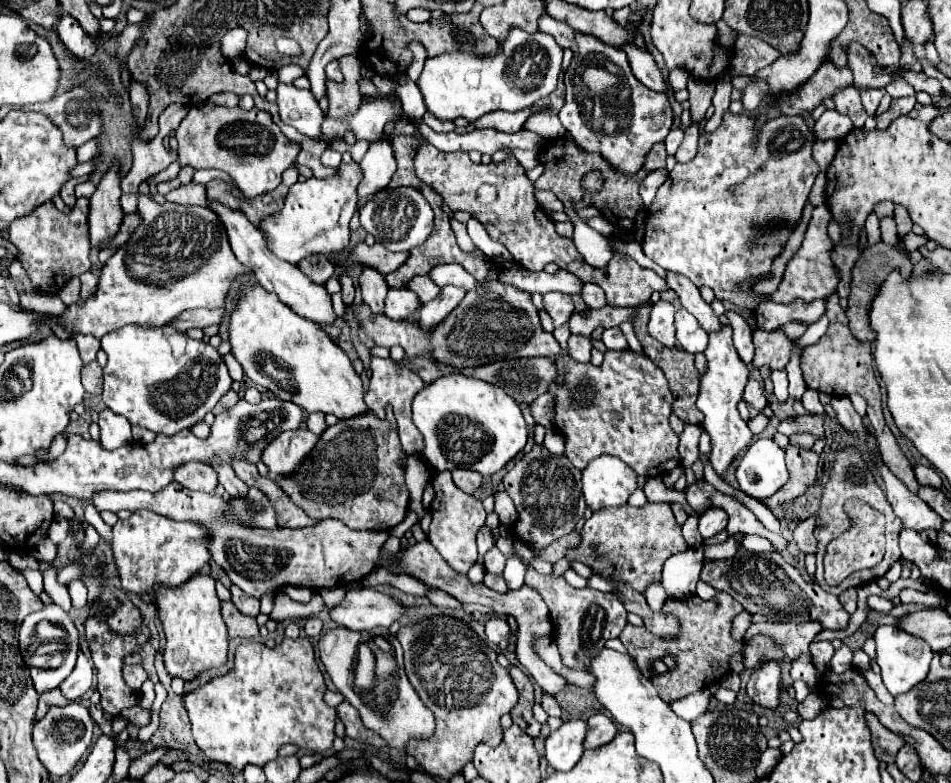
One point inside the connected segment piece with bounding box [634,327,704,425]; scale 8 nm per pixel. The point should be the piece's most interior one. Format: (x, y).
(678, 367)

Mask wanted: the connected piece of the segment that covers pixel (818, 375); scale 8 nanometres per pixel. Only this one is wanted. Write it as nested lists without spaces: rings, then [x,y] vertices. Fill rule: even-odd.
[[[832,293],[826,299],[826,317],[830,319],[828,331],[822,335],[822,339],[818,343],[802,349],[802,375],[804,375],[808,389],[828,393],[828,395],[840,395],[840,397],[852,395],[852,393],[860,393],[862,397],[866,397],[868,399],[868,421],[874,427],[874,435],[876,435],[878,445],[880,445],[882,461],[900,481],[904,481],[904,485],[912,493],[916,493],[920,489],[920,485],[912,473],[912,465],[902,455],[894,435],[890,433],[890,429],[882,417],[882,407],[880,407],[882,397],[880,397],[880,385],[878,385],[878,371],[876,371],[876,361],[872,357],[870,341],[858,341],[852,335],[852,331],[848,329],[846,311],[840,307],[836,293]]]

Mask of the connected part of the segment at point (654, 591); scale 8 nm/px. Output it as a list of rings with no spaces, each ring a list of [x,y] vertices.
[[[652,585],[650,589],[646,589],[646,601],[648,601],[648,605],[650,607],[654,607],[656,611],[660,611],[662,609],[662,605],[664,605],[664,601],[668,599],[668,595],[666,595],[666,591],[662,589],[662,585]]]

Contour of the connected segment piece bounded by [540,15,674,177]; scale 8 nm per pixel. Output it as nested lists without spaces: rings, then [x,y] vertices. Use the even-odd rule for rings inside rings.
[[[548,15],[540,17],[540,31],[552,35],[560,47],[568,47],[574,51],[572,63],[564,73],[566,103],[558,113],[566,131],[584,151],[600,153],[616,173],[622,173],[626,177],[638,173],[652,145],[664,141],[672,127],[674,113],[668,97],[664,93],[650,91],[640,81],[636,81],[624,51],[614,49],[598,41],[596,37],[588,37],[580,31],[574,31],[572,27],[558,23]],[[588,69],[606,71],[616,79],[616,83],[610,85],[610,95],[594,93],[590,89],[590,85],[584,81]]]

